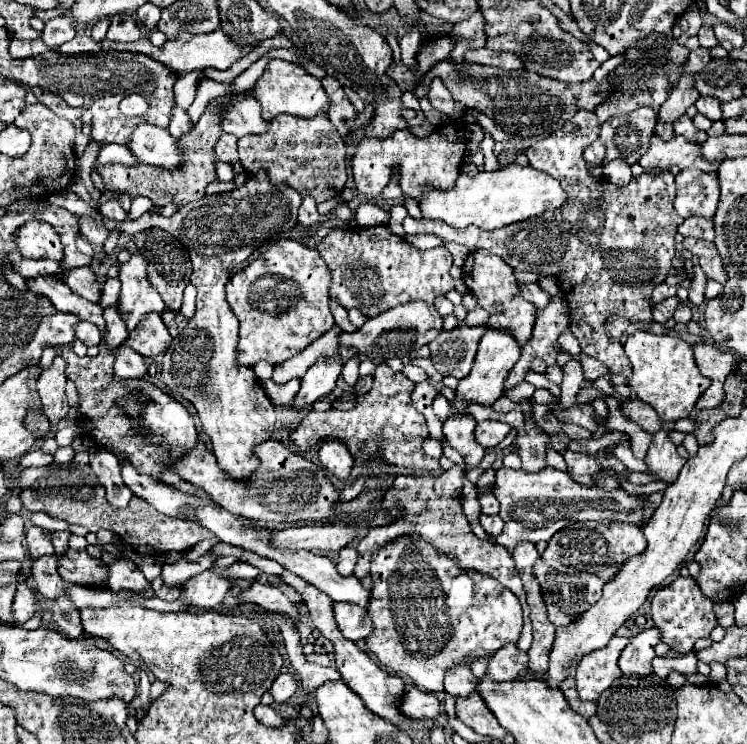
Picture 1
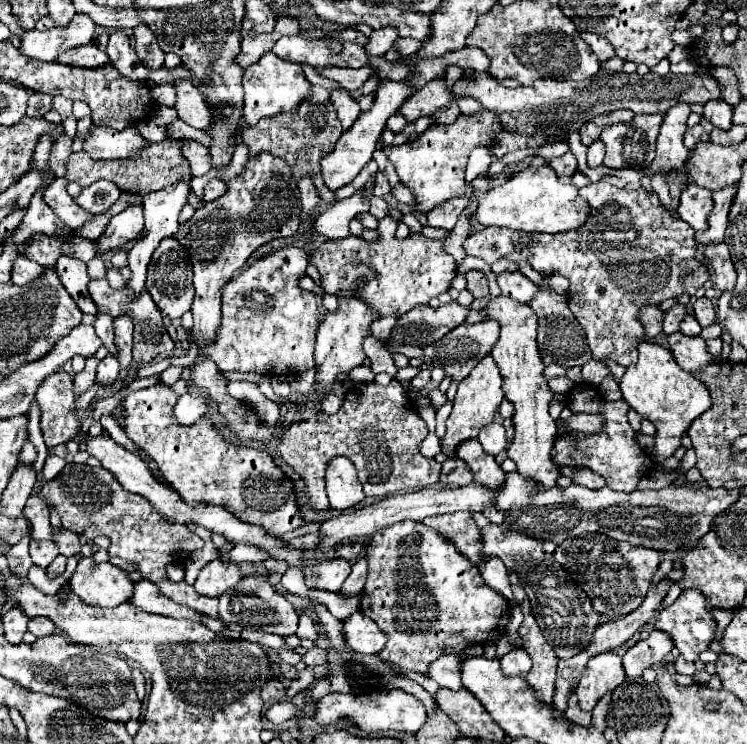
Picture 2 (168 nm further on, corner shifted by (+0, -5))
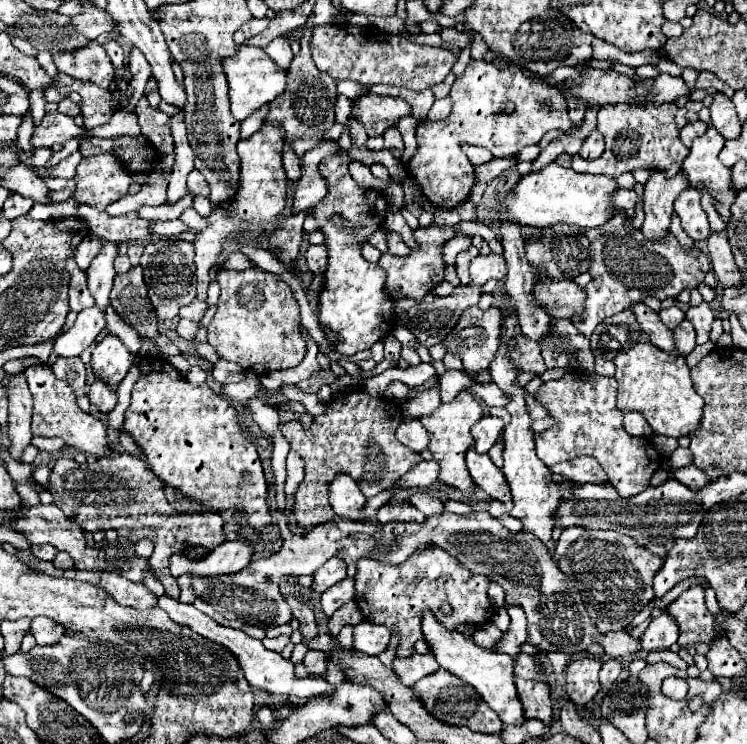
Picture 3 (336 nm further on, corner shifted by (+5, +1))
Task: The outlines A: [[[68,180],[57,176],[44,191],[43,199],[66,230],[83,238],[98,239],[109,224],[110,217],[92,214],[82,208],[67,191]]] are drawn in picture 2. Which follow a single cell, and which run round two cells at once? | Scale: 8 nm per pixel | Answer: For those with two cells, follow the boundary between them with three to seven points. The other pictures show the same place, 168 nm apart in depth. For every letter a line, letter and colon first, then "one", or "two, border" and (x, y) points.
A: two, border (100, 215), (88, 221), (74, 233)

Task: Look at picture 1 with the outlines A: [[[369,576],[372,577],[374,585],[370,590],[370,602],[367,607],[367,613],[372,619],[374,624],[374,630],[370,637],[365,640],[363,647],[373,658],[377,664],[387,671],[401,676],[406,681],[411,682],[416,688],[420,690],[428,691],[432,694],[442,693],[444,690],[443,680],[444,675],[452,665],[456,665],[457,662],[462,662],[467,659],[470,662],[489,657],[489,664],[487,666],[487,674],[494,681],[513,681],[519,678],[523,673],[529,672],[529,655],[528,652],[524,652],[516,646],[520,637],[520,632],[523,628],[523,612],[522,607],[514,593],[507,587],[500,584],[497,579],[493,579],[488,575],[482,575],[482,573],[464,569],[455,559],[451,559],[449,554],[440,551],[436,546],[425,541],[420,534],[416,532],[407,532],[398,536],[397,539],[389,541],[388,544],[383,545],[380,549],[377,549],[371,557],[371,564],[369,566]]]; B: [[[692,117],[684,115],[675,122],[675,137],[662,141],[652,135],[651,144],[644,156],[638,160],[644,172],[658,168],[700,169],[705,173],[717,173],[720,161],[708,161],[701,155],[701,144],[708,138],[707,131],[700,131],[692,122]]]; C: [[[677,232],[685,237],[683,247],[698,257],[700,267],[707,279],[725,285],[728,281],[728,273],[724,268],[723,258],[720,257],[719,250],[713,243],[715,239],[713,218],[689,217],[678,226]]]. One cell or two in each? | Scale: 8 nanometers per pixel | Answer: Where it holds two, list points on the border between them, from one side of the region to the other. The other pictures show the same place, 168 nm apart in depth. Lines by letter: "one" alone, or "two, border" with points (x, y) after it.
A: two, border (514, 643), (508, 642), (504, 644), (490, 657)
B: two, border (675, 136), (679, 134), (688, 140), (701, 143)
C: two, border (685, 238), (687, 236), (696, 236), (712, 242)

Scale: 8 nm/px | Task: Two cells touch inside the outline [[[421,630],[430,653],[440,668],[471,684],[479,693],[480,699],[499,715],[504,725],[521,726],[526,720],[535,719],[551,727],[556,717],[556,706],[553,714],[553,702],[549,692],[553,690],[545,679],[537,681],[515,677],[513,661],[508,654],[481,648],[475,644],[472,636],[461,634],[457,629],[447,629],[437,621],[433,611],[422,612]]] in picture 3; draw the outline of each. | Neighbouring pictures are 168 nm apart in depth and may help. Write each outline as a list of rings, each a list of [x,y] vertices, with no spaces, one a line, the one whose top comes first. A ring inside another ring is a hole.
[[[424,611],[421,615],[421,630],[431,654],[440,668],[451,672],[479,693],[480,699],[488,704],[488,708],[496,712],[504,725],[521,726],[526,719],[522,704],[519,701],[514,682],[514,665],[508,654],[485,649],[473,641],[472,636],[461,634],[457,629],[447,629],[437,621],[433,611]]]
[[[515,677],[514,682],[525,719],[540,720],[551,727],[556,717],[556,706],[553,714],[553,702],[551,702],[551,692],[549,692],[553,692],[551,686],[545,679],[537,681]]]

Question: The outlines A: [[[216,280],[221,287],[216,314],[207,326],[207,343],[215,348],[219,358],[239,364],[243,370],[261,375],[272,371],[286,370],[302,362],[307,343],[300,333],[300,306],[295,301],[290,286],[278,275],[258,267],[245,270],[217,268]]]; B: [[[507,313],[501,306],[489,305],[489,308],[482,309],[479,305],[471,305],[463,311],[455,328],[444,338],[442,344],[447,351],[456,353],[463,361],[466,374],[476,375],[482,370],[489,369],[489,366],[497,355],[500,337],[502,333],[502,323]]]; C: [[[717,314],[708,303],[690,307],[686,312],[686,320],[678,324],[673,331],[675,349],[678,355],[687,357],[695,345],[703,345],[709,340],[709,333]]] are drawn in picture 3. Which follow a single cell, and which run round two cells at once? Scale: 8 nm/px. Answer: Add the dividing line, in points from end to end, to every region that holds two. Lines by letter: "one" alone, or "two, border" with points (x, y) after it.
A: one
B: one
C: two, border (686, 318), (695, 332), (696, 344)

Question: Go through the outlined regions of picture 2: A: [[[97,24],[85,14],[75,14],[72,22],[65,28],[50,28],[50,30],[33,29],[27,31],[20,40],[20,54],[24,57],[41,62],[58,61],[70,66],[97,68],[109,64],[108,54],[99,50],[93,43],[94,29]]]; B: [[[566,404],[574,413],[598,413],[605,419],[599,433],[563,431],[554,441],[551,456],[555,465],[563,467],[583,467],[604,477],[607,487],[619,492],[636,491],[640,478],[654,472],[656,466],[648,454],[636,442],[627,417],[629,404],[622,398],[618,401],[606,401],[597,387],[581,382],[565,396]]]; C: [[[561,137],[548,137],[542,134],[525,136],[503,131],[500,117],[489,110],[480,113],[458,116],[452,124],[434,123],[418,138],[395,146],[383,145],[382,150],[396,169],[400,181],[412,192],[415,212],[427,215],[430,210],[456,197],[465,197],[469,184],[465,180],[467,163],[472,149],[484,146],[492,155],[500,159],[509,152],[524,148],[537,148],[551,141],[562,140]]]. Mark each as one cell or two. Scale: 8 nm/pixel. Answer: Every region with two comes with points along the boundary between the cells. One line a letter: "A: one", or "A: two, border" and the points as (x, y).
A: two, border (92, 43), (67, 49), (56, 60)
B: one
C: one

